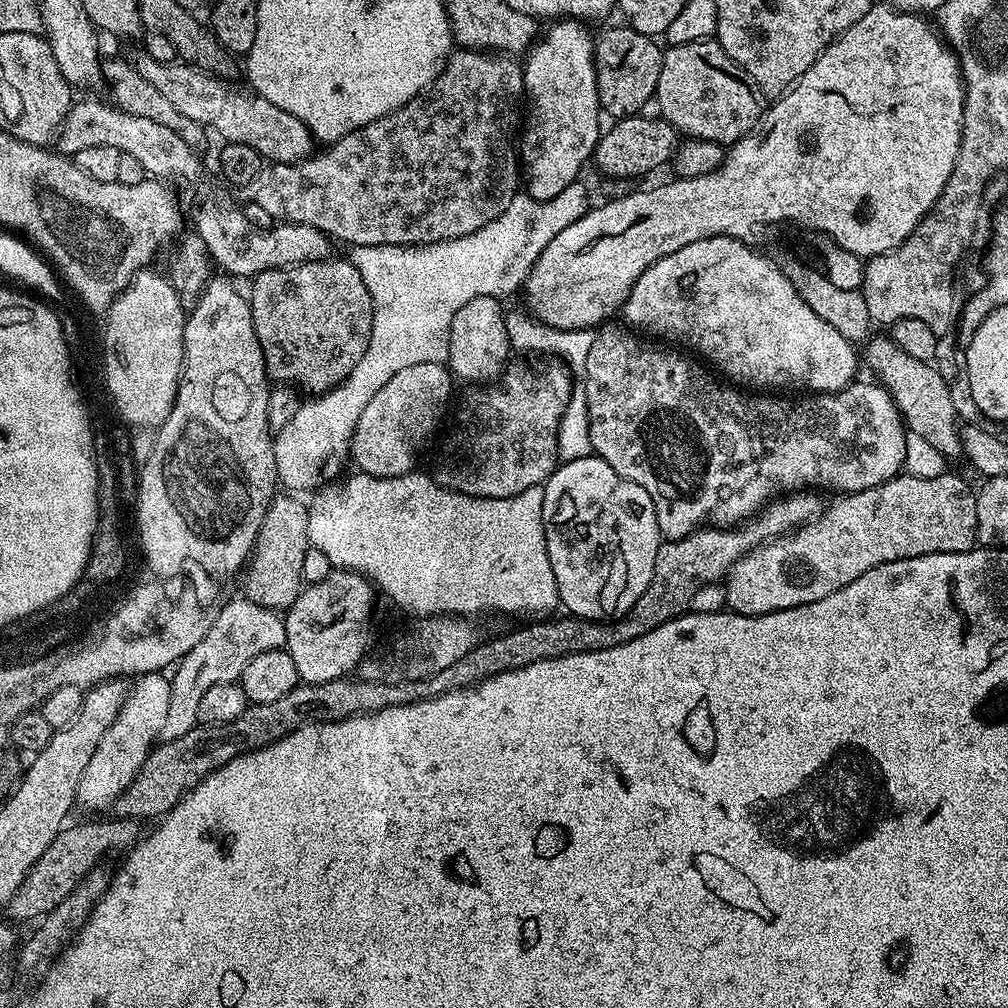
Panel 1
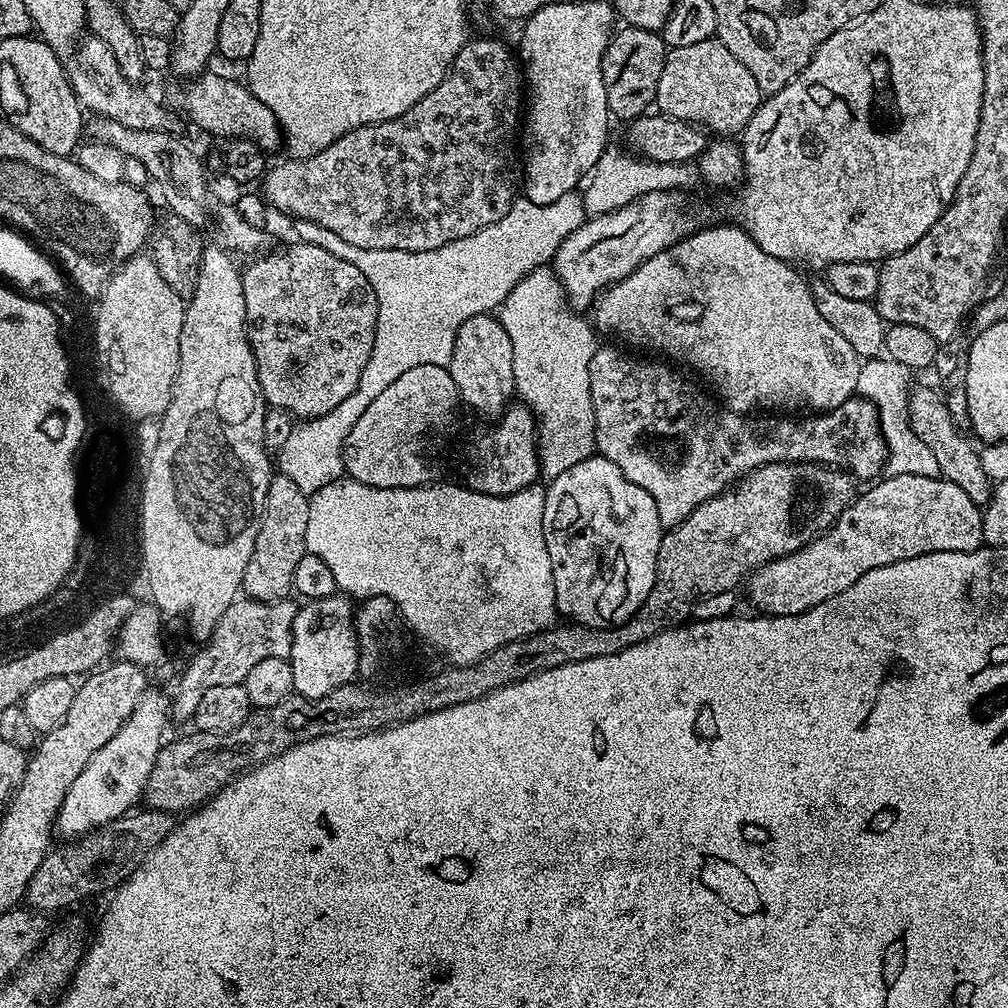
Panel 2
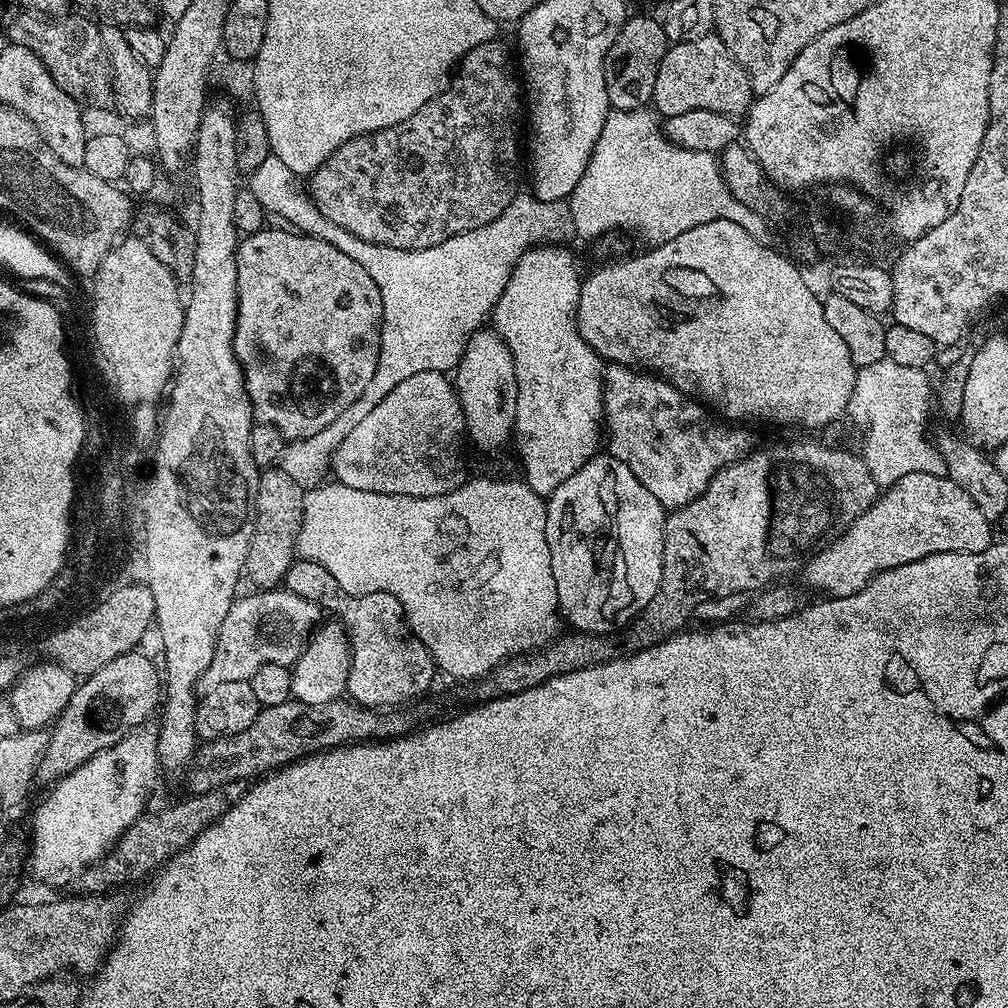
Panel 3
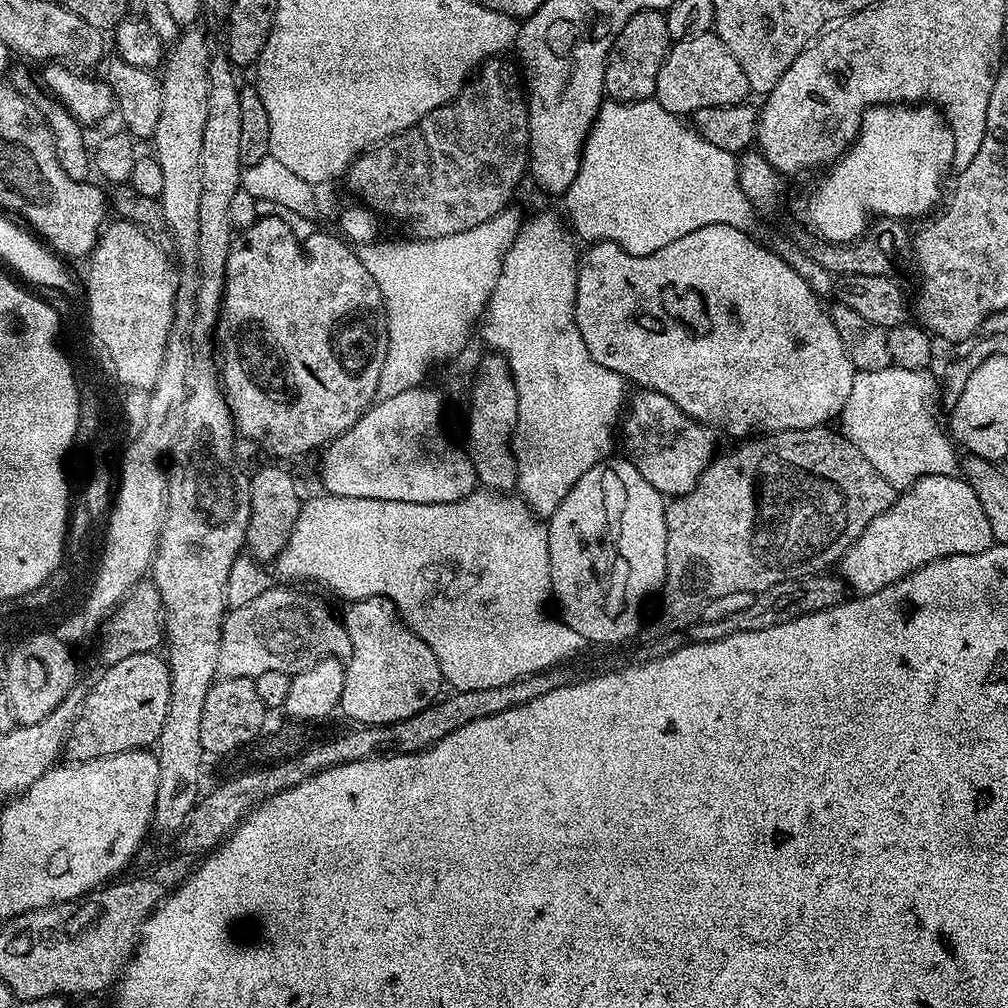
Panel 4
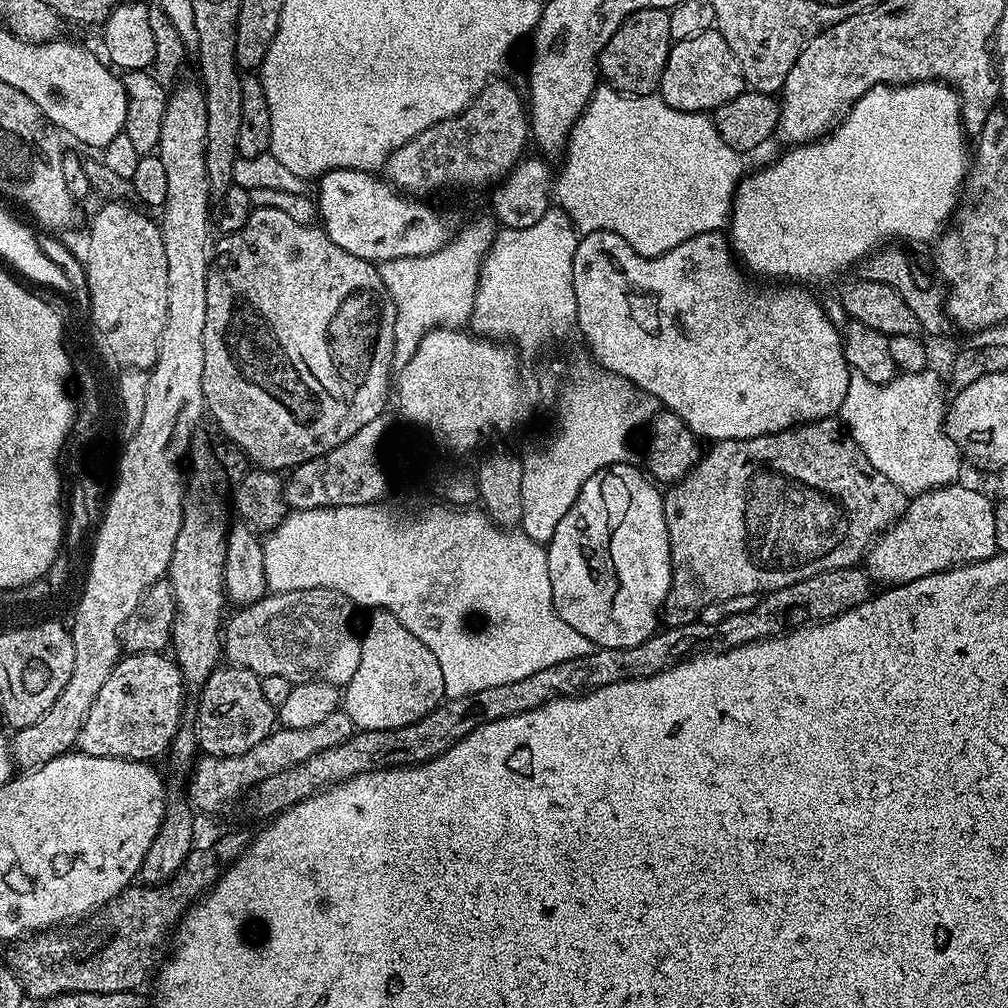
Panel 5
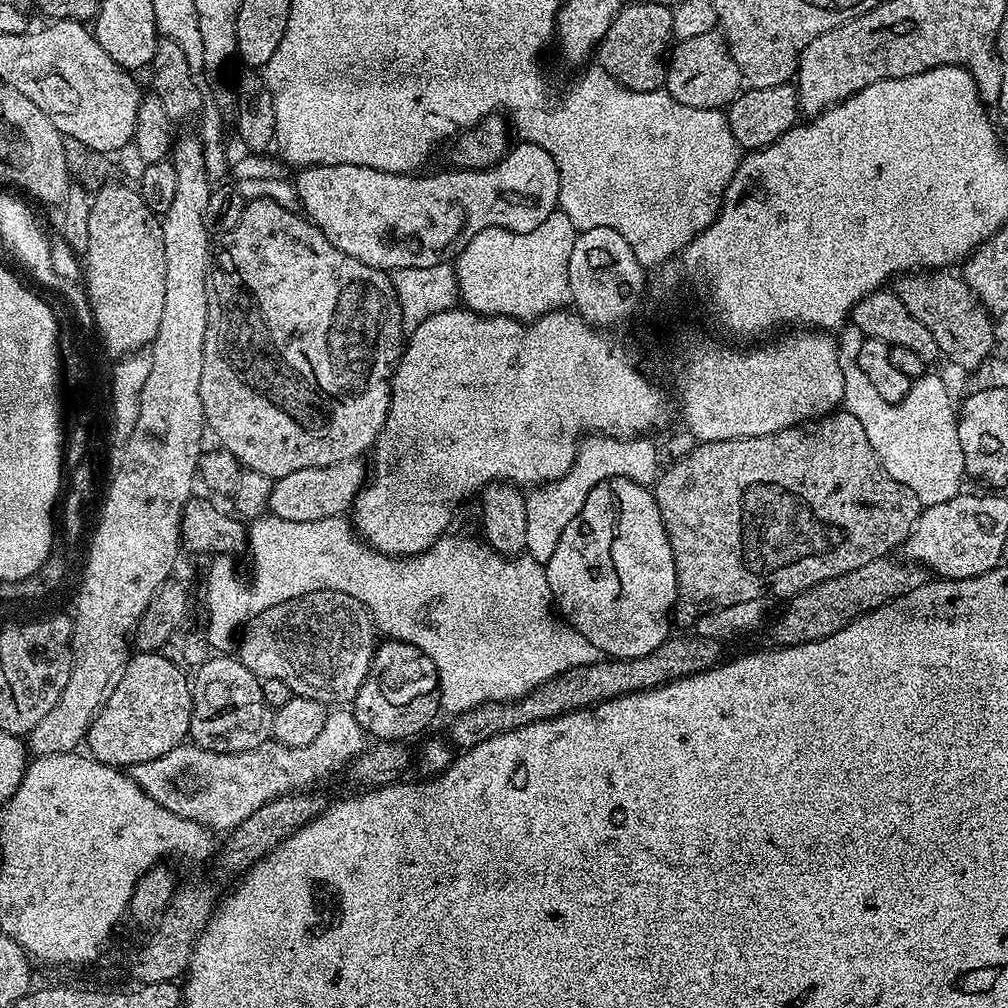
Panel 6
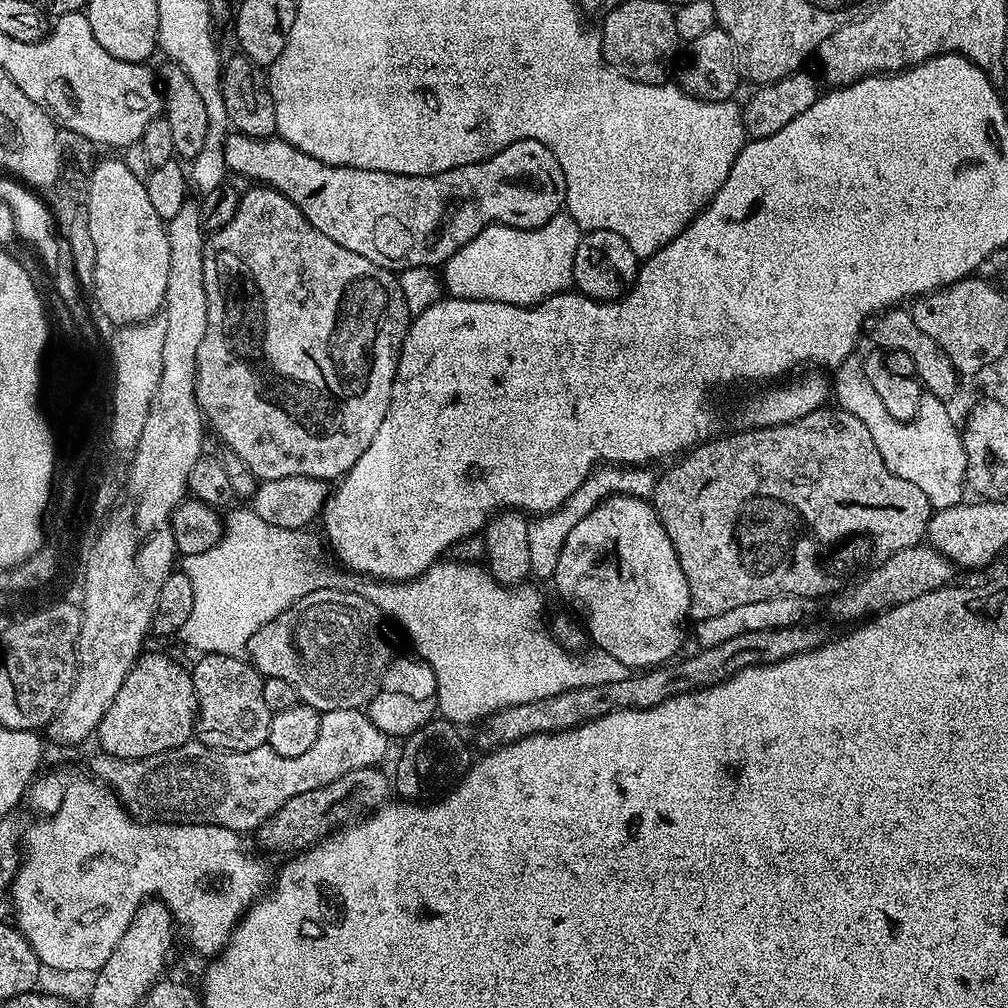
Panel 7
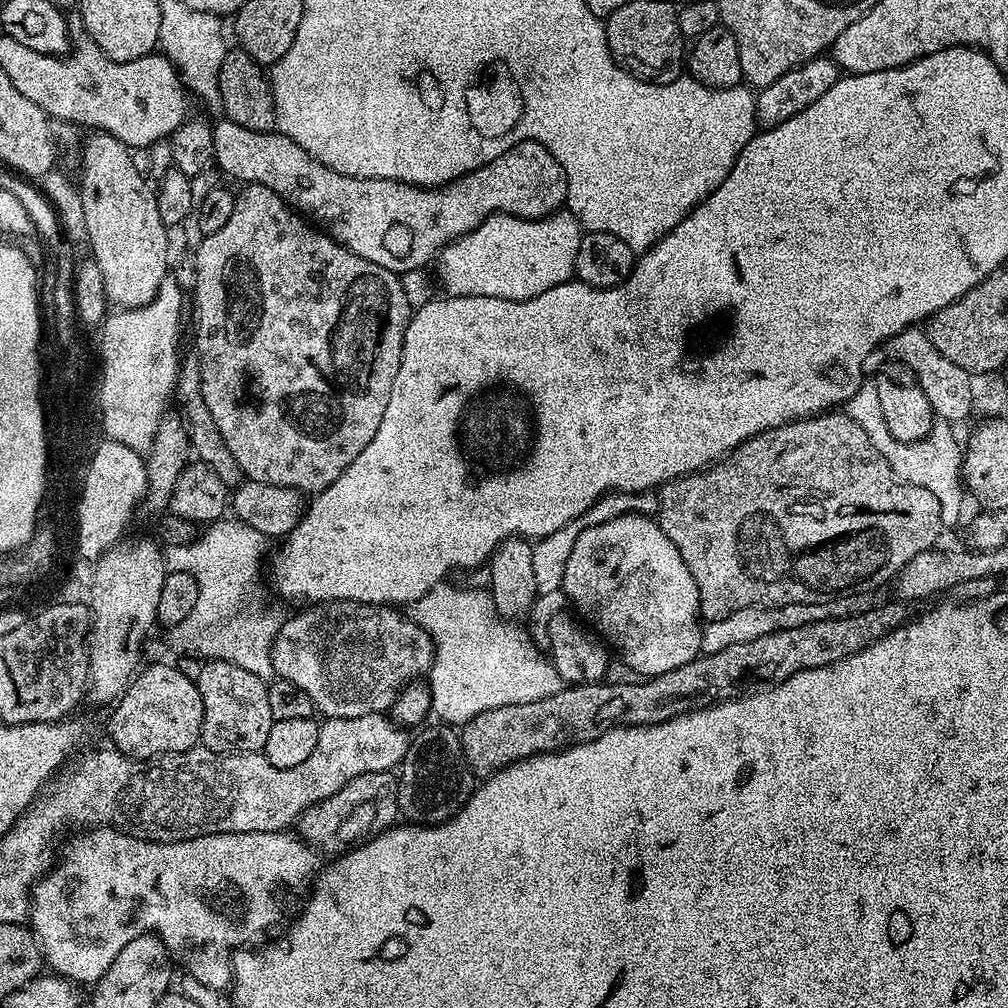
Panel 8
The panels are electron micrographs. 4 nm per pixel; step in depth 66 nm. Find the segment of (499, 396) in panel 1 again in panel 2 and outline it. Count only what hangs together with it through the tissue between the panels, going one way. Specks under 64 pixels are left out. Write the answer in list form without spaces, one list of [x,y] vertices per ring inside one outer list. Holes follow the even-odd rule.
[[[516,402],[504,409],[504,415],[491,425],[485,436],[476,440],[468,456],[468,469],[463,483],[475,492],[491,496],[509,496],[518,490],[526,490],[541,479],[540,459],[536,453],[536,418],[531,408]]]

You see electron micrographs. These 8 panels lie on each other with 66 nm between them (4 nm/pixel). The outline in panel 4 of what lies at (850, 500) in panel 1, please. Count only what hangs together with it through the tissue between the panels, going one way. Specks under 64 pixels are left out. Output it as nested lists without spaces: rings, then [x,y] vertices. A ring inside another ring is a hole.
[[[956,474],[923,476],[897,495],[890,510],[878,514],[878,518],[874,518],[874,522],[870,522],[870,526],[862,530],[860,537],[848,547],[846,554],[838,562],[838,572],[845,585],[851,591],[853,588],[853,593],[869,596],[930,562],[958,554],[978,554],[991,548],[993,543],[986,510],[982,510],[982,502],[978,502],[978,494],[974,494],[967,480]]]

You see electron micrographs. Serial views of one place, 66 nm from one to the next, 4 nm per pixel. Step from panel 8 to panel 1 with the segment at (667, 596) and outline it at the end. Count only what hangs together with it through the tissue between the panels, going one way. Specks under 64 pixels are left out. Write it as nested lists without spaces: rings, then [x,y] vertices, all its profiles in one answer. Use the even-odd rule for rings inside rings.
[[[595,454],[563,461],[542,487],[546,550],[550,554],[550,567],[554,570],[560,604],[565,608],[563,611],[584,620],[605,622],[625,616],[630,606],[634,606],[634,602],[642,598],[646,586],[650,586],[662,543],[650,494],[646,494],[642,486],[619,476],[610,462]]]

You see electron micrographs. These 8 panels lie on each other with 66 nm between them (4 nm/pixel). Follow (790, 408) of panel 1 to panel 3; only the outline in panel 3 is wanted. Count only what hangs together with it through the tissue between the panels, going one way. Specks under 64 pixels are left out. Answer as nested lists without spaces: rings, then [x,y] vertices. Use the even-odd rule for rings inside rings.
[[[609,363],[605,367],[602,428],[606,433],[607,455],[618,458],[622,466],[630,466],[634,478],[638,478],[638,482],[642,482],[642,486],[646,486],[646,490],[658,498],[665,510],[675,510],[694,502],[694,498],[706,490],[709,482],[727,464],[741,460],[754,448],[751,438],[740,429],[743,427],[721,422],[699,399],[679,392],[673,384],[655,374],[627,364]]]

